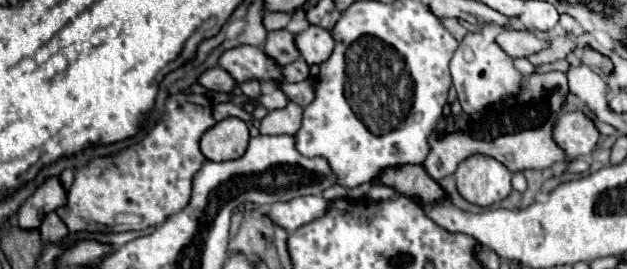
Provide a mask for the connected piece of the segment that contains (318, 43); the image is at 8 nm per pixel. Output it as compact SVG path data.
M310 26L308 30L296 34L296 46L308 64L322 64L330 58L334 50L332 34L320 26Z

